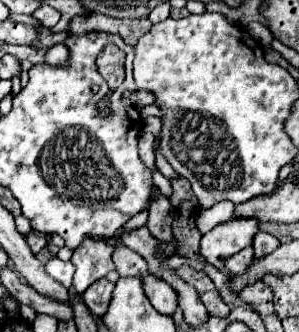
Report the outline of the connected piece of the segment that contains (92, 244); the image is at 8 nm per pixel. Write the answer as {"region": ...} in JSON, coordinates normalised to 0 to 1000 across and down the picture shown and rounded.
{"region":[[[278,723],[278,747],[258,747],[244,759],[244,801],[251,801],[251,831],[244,831],[244,861],[264,886],[278,886],[311,849],[338,843],[358,831],[358,819],[385,813],[385,795],[371,783],[378,741],[358,741],[351,723]]]}

